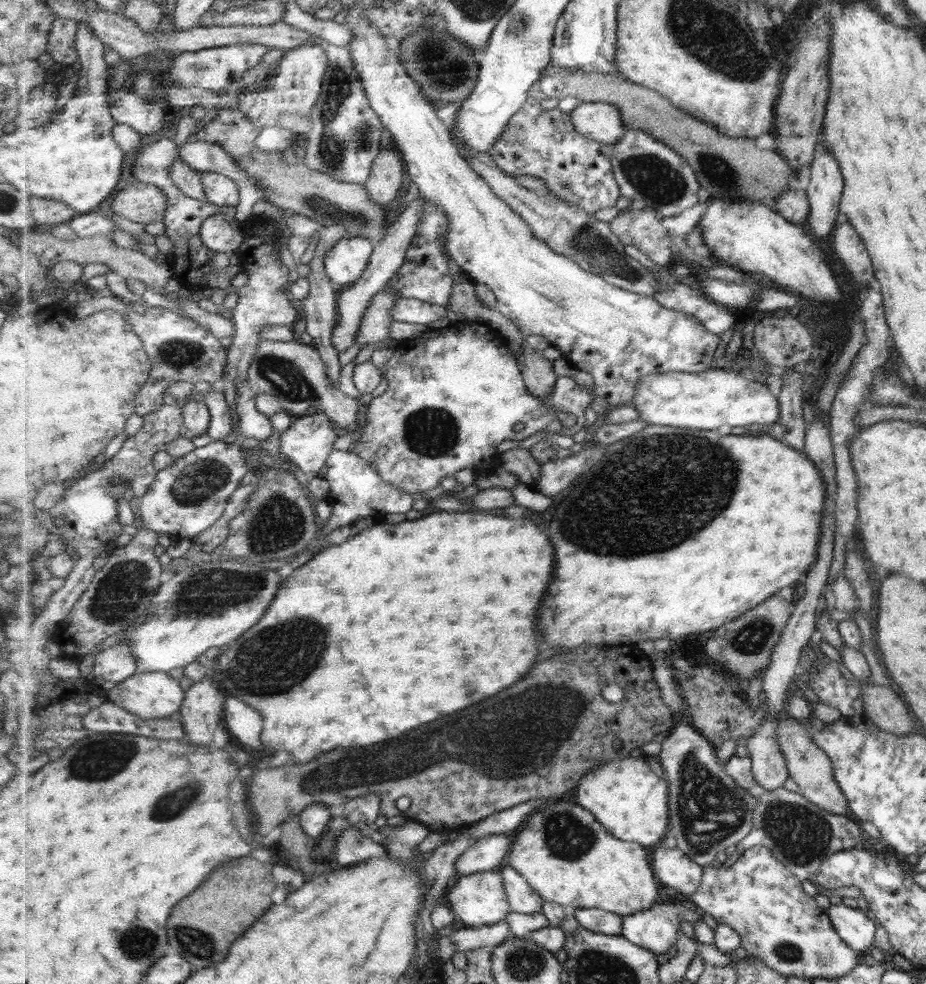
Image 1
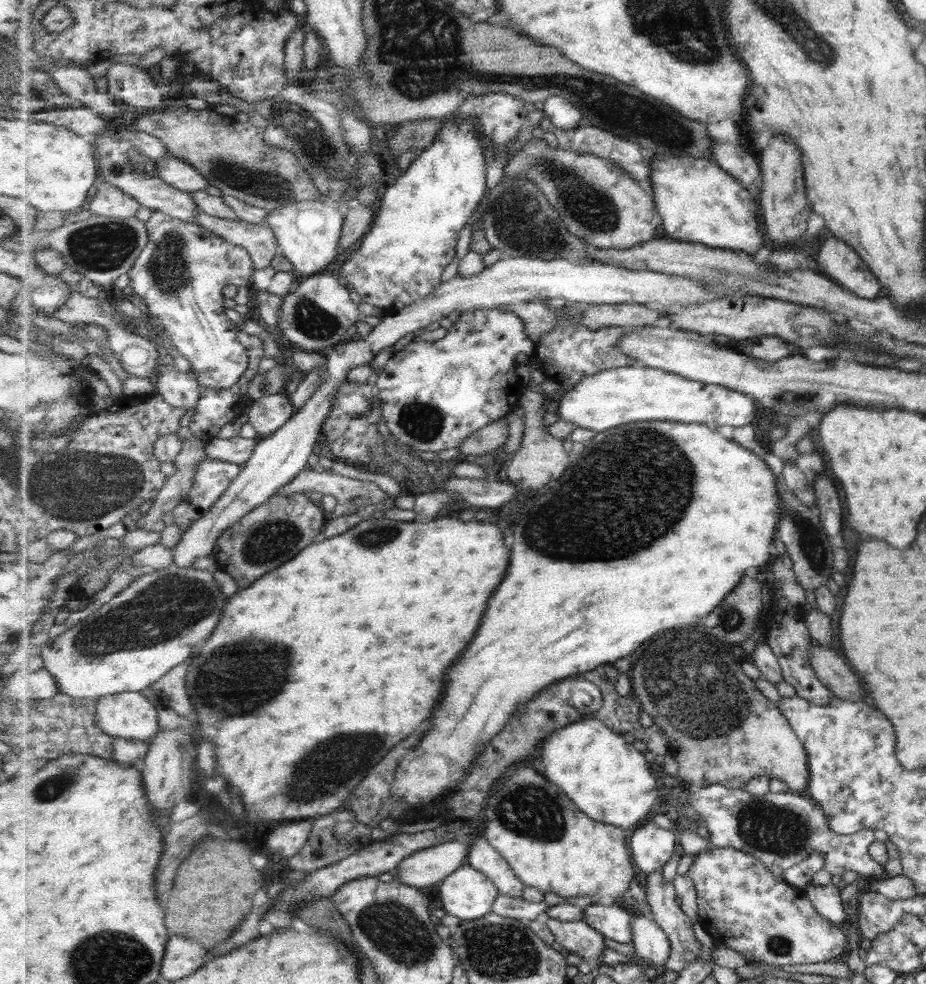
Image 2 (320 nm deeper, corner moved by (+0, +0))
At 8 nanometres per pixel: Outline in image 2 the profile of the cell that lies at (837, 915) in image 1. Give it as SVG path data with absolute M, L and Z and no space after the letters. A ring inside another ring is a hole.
M809 881L805 891L811 899L811 904L825 920L831 921L831 924L837 928L845 929L847 920L851 919L843 913L844 904L841 902L839 891L834 884L829 882L825 886L819 886Z

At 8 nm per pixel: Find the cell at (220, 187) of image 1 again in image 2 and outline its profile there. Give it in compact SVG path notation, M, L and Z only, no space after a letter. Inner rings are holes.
M163 157L156 161L158 177L167 184L182 190L193 192L211 186L210 179L203 176L194 166L177 157Z

